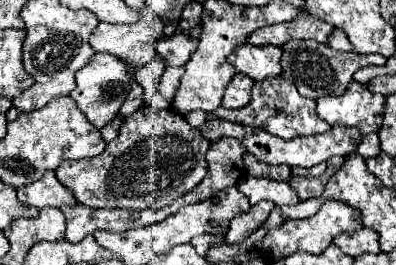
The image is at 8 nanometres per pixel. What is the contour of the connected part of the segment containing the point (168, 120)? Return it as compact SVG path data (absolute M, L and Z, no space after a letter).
M143 105L123 119L119 135L107 143L105 151L99 157L63 161L57 167L55 175L67 189L73 191L79 203L93 209L163 209L191 191L205 177L205 149L203 145L199 149L199 143L207 143L209 149L209 141L201 135L201 131L195 131L181 113L175 113L173 109L153 109L149 105Z

